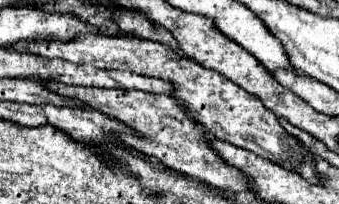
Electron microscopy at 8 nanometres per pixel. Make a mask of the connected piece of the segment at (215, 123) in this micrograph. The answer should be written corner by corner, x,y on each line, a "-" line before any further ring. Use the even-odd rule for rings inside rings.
94,35
94,37
76,37
74,41
68,41
68,43
62,43
58,39
26,41
18,45
16,49
42,55
42,57
60,57
70,63
94,65
102,69
130,69
138,75
160,77
160,79
172,81
176,87
174,97
182,105
186,105
186,109
190,109
192,117
198,123
202,123
210,135
214,135
216,139
228,141
236,147
242,147
246,151
252,151
286,169
292,169
310,183
320,183
314,155
278,123
278,117
270,109
266,109
262,101
258,101
258,97
246,93
242,87
234,85
230,79
222,77
220,73
214,73
212,69
198,65
190,57
174,53
162,43
146,41
146,39
130,37
130,35
118,35
118,37

